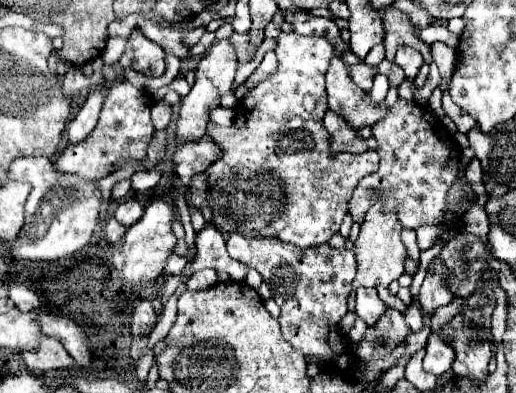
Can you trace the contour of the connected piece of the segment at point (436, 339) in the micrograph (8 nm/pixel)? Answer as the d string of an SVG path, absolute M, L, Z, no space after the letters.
M431 333L427 343L427 355L423 359L423 369L427 373L433 373L437 377L445 375L451 369L451 363L455 359L453 349L443 341L443 333Z

